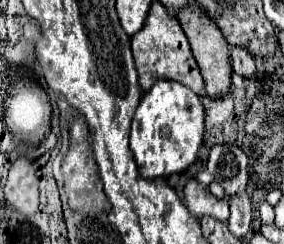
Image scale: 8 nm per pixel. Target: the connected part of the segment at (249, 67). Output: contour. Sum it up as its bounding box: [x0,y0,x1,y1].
[230,47,256,79]

